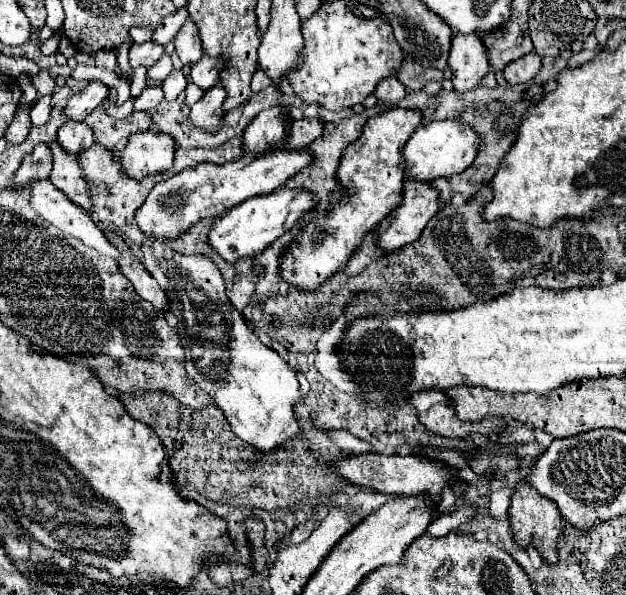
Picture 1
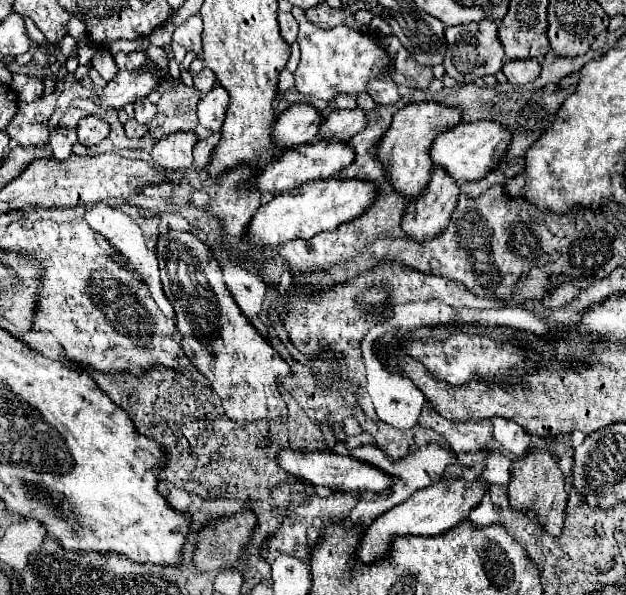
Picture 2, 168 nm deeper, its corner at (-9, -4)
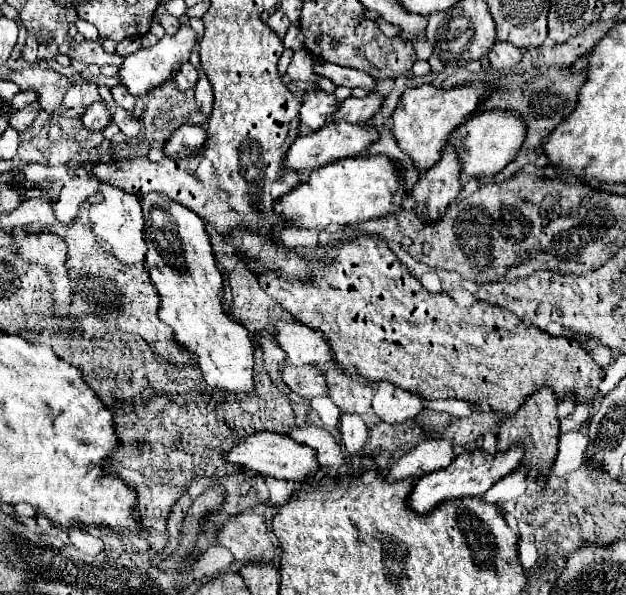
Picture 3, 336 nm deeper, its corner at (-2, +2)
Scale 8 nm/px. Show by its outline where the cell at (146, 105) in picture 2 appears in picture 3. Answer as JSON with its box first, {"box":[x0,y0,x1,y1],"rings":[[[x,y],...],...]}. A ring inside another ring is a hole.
{"box":[111,85,135,111],"rings":[[[117,85],[117,87],[111,87],[111,95],[115,99],[115,103],[127,111],[133,111],[135,107],[135,97],[131,93],[127,93],[127,89],[123,89],[123,85]]]}

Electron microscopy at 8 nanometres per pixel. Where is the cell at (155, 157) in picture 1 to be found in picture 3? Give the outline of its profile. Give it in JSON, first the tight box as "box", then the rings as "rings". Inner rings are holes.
{"box":[165,125,207,159],"rings":[[[183,125],[167,141],[165,155],[171,159],[177,159],[177,157],[187,159],[189,155],[195,155],[197,149],[203,147],[205,139],[207,139],[207,133],[201,125]]]}

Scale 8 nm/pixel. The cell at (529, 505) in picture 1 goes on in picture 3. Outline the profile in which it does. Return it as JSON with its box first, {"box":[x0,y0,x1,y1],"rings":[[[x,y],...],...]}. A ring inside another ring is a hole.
{"box":[497,387,559,475],"rings":[[[541,387],[531,397],[527,397],[527,401],[519,407],[517,413],[505,415],[501,419],[499,433],[497,433],[497,451],[505,451],[511,445],[521,443],[525,447],[525,455],[529,459],[537,459],[537,463],[521,463],[521,465],[527,467],[527,471],[533,473],[533,475],[549,473],[551,465],[553,465],[553,459],[555,459],[555,453],[557,453],[557,439],[559,439],[557,403],[559,401],[557,401],[551,387]]]}

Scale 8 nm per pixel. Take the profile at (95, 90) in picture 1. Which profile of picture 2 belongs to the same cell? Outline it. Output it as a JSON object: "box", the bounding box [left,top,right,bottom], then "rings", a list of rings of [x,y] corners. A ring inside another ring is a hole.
{"box":[94,71,162,109],"rings":[[[120,71],[112,81],[108,81],[102,95],[98,95],[94,103],[100,109],[122,109],[126,103],[134,103],[140,97],[146,97],[154,87],[160,85],[160,81],[162,79],[158,79],[158,75],[148,71]]]}

